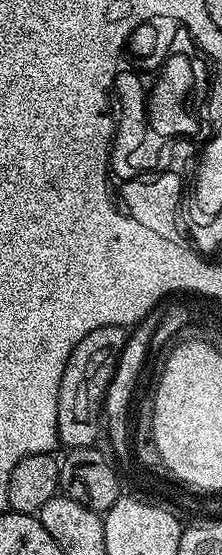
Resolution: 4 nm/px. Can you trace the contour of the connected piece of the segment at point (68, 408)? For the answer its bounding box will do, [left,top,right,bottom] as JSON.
[58,324,128,449]

